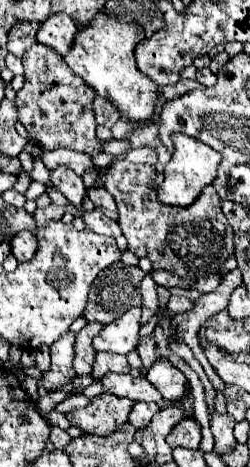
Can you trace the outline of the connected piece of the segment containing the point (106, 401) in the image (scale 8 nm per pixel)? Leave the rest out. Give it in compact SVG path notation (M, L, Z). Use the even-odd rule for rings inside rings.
M101 393L93 397L87 407L75 409L65 417L69 419L71 425L79 427L83 433L107 437L127 423L127 415L133 409L133 405L135 403L131 399Z

